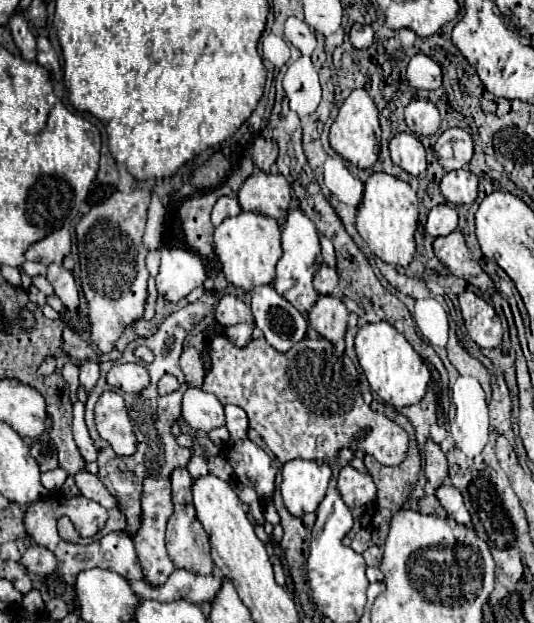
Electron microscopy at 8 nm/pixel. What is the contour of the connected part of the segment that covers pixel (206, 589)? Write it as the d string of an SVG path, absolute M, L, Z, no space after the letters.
M176 569L162 587L150 587L144 581L132 581L130 587L138 597L146 599L156 599L164 603L176 599L202 603L202 601L212 601L216 597L218 589L222 587L222 579L214 575L196 575L186 569Z

